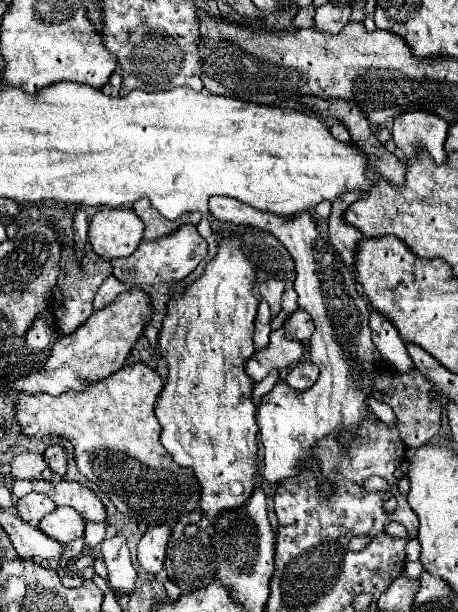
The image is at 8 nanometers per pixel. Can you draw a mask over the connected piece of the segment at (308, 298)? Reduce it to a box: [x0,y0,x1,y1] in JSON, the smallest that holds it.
[209,196,381,484]

